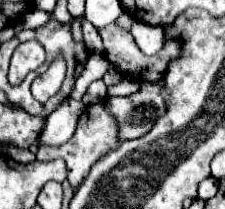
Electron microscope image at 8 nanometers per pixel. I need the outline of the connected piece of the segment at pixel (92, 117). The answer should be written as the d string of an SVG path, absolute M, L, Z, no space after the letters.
M94 103L94 105L88 105L84 109L84 113L80 115L78 119L78 127L76 127L76 133L68 139L68 143L60 145L60 147L38 147L38 161L50 161L50 159L56 159L56 157L62 157L66 161L66 167L68 167L68 181L72 185L72 189L76 191L82 181L88 177L92 165L104 157L110 149L116 149L116 145L120 145L120 139L118 139L118 121L116 117L106 109L104 103Z

